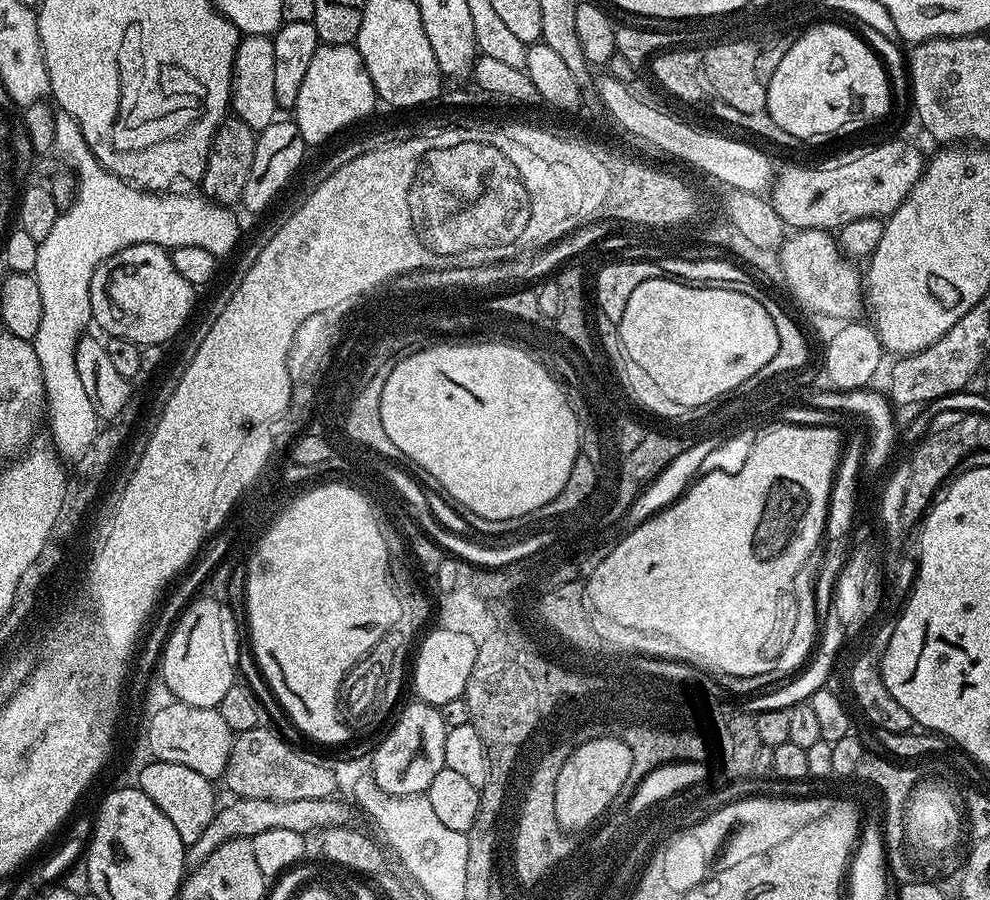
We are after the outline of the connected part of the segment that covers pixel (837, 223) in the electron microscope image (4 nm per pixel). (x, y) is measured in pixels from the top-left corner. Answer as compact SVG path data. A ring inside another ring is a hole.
M894 138L891 145L886 145L880 152L872 152L864 156L864 160L858 160L850 166L830 170L830 172L813 171L804 164L797 164L794 168L788 168L775 177L775 183L770 191L770 199L774 210L783 218L789 229L799 230L801 228L822 229L833 231L840 229L847 222L857 218L878 216L886 218L901 204L908 196L912 186L917 183L926 163L925 156L914 148L904 138Z

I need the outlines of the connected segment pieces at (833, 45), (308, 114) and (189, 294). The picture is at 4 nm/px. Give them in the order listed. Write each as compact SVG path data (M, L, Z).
M816 22L807 27L799 37L793 39L788 44L786 54L782 54L782 62L778 62L778 70L774 70L774 74L770 78L769 90L772 96L768 96L768 104L772 104L771 118L780 120L780 124L784 124L784 128L788 128L788 132L796 132L798 134L810 134L812 132L821 132L823 128L834 129L845 122L858 122L860 116L880 116L887 107L887 100L892 96L887 93L888 72L884 69L884 64L879 56L876 55L874 49L868 45L855 31L851 32L848 28L843 28L840 24L824 24L826 22Z
M321 44L306 70L302 90L298 90L294 123L298 126L305 145L312 146L330 139L347 124L370 115L376 104L378 105L378 97L374 82L370 82L370 74L356 47L350 44Z
M132 244L126 250L106 258L94 270L94 278L90 282L90 306L95 327L100 327L101 333L108 332L109 337L126 338L141 346L164 346L167 345L167 340L174 339L183 330L196 296L197 289L193 288L190 282L186 282L186 278L182 278L178 270L174 270L169 249L157 244Z

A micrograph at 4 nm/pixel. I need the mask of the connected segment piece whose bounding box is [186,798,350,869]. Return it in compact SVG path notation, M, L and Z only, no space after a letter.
M236 798L233 804L217 807L210 826L198 838L198 842L187 845L186 864L189 869L197 868L218 846L231 840L242 840L262 834L266 830L294 830L311 834L315 828L325 830L332 827L342 827L349 823L348 808L340 798L302 798L298 802L278 802L260 798Z

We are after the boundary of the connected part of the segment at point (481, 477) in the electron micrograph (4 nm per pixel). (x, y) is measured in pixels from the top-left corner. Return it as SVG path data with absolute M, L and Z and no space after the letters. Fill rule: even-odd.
M463 344L459 348L439 346L424 349L420 356L412 356L411 362L403 363L402 370L394 370L386 378L380 413L384 424L388 424L388 432L392 432L392 440L396 440L396 444L400 444L400 448L404 448L408 456L416 456L416 460L420 460L420 464L424 464L428 472L436 472L436 476L444 480L444 485L448 492L452 492L452 496L460 496L460 500L466 502L466 508L476 508L481 516L529 517L532 511L544 509L566 486L576 455L579 454L578 422L574 418L574 410L568 405L565 389L558 383L557 377L543 364L544 369L535 358L537 359L531 351L523 352L515 344Z

